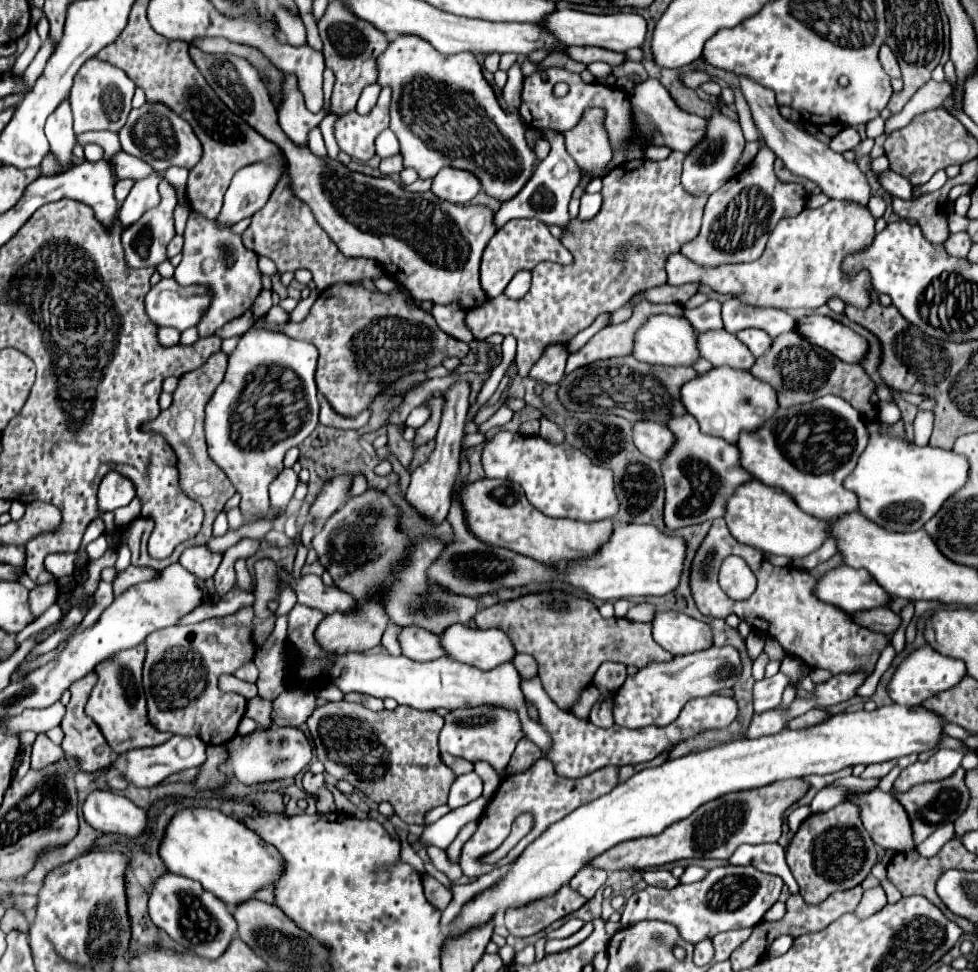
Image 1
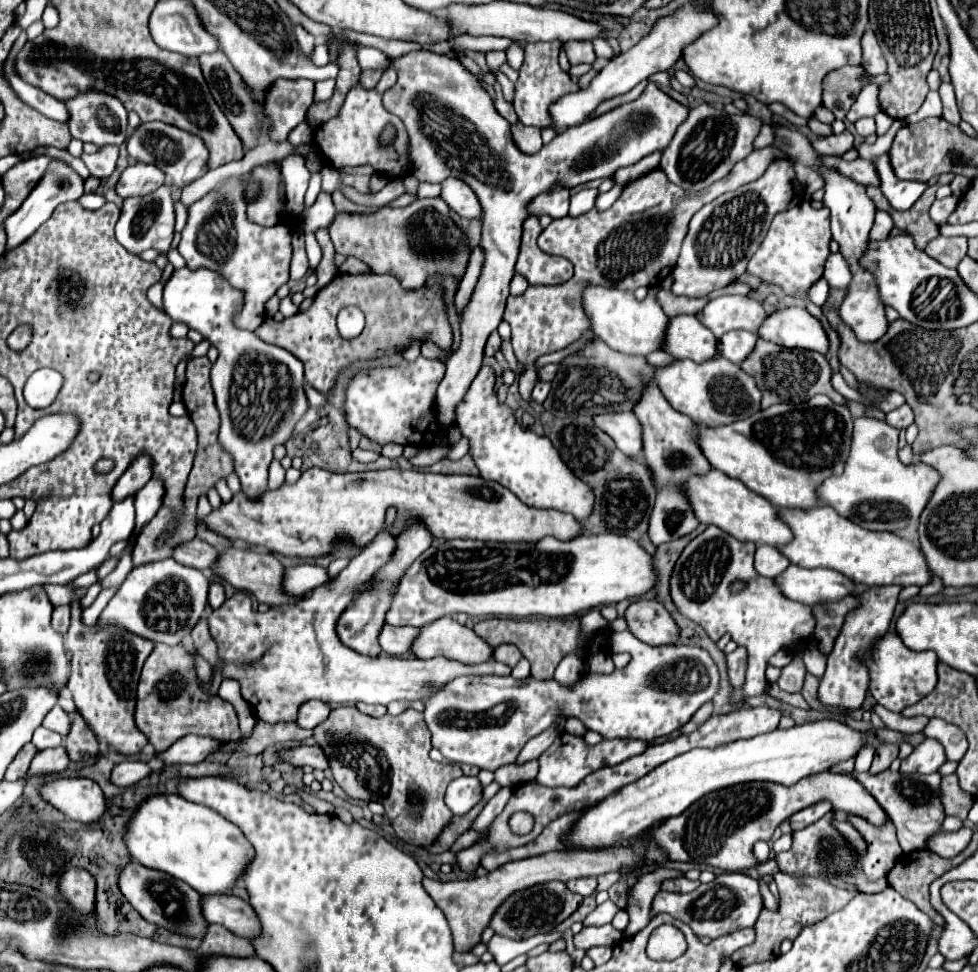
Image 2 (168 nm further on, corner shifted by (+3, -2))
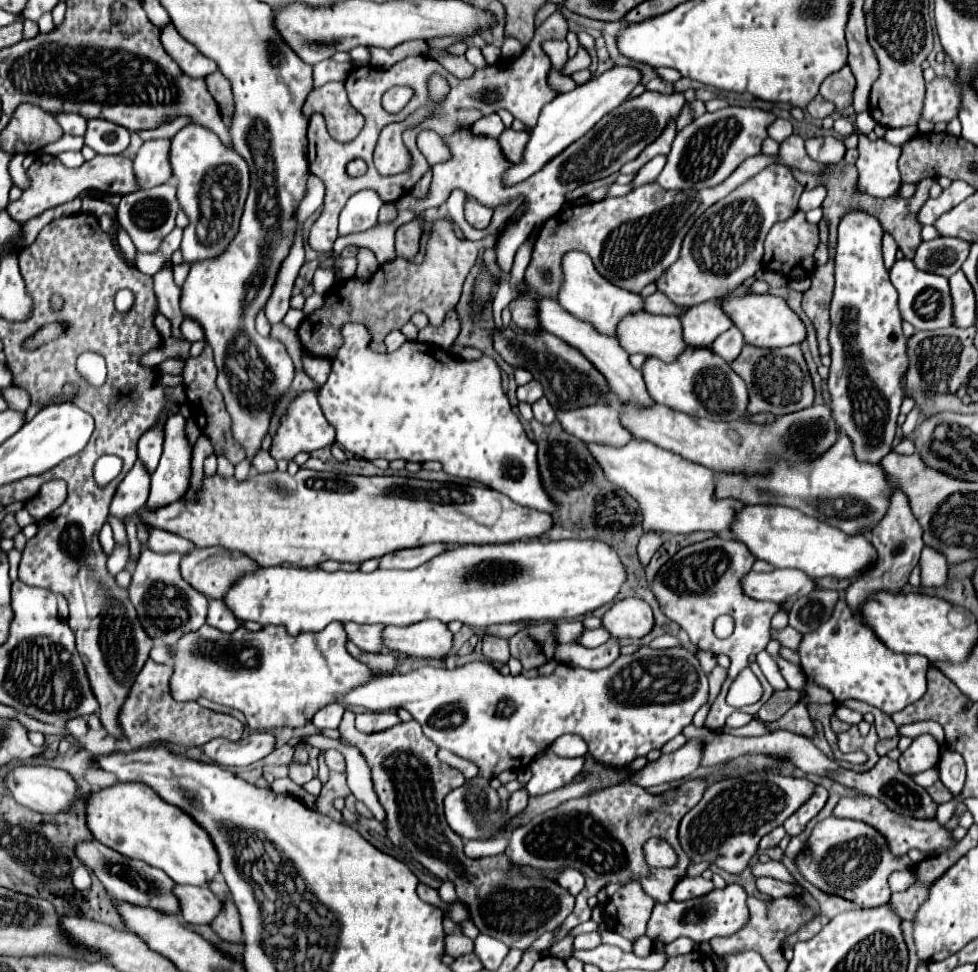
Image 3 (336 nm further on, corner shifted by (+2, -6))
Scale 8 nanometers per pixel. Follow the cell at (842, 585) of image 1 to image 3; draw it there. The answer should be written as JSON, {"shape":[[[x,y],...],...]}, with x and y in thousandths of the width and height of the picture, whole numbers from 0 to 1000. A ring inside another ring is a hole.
{"shape":[[[791,586],[787,591],[765,588],[759,599],[761,609],[771,617],[787,617],[796,621],[810,623],[820,613],[832,609],[834,597],[820,586]]]}

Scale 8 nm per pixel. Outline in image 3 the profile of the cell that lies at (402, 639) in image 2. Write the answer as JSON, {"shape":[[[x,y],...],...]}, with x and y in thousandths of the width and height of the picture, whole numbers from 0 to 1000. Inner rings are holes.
{"shape":[[[356,640],[354,644],[354,652],[356,652],[356,658],[364,660],[364,665],[372,671],[395,671],[395,665],[393,665],[393,658],[391,658],[391,650],[393,650],[393,644],[368,644],[364,640]]]}

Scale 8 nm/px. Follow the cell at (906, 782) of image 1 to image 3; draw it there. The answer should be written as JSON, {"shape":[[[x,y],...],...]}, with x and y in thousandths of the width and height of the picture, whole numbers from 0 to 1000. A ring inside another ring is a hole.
{"shape":[[[943,755],[935,759],[930,770],[922,774],[918,786],[924,796],[939,796],[949,790],[955,790],[961,782],[961,767],[951,755]]]}

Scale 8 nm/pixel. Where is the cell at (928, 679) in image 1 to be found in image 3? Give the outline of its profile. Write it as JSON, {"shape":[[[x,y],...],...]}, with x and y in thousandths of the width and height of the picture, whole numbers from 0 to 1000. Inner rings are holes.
{"shape":[[[859,615],[847,640],[828,652],[822,652],[818,663],[818,677],[824,695],[830,695],[838,706],[847,708],[855,722],[877,718],[900,728],[904,735],[914,735],[943,718],[949,710],[949,677],[939,673],[914,673],[908,669],[908,665],[900,660],[894,648],[875,640],[863,615]]]}

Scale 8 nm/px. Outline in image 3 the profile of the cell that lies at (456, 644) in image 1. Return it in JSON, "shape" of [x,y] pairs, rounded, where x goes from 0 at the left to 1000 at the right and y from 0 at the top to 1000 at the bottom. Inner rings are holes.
{"shape":[[[425,640],[425,644],[395,644],[393,660],[397,669],[425,677],[456,679],[464,667],[464,654],[454,640]]]}

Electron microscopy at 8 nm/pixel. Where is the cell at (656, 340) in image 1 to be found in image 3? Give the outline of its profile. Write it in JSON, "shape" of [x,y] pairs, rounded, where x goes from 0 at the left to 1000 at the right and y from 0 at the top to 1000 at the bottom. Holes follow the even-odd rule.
{"shape":[[[581,259],[575,265],[575,276],[577,276],[577,292],[573,296],[571,302],[571,311],[573,315],[587,323],[589,327],[593,327],[595,331],[605,333],[613,344],[630,348],[630,340],[636,327],[644,325],[644,323],[652,323],[658,319],[658,309],[652,302],[646,302],[642,298],[634,298],[632,294],[624,292],[622,288],[618,288],[605,267],[601,265],[601,261],[597,259]]]}

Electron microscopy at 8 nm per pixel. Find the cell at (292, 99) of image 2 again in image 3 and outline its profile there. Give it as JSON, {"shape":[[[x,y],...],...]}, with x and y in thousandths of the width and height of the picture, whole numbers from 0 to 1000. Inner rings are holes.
{"shape":[[[331,62],[331,64],[321,66],[319,68],[321,91],[327,91],[337,82],[354,82],[358,70],[360,70],[360,66],[346,66],[346,64],[339,64],[339,62]]]}

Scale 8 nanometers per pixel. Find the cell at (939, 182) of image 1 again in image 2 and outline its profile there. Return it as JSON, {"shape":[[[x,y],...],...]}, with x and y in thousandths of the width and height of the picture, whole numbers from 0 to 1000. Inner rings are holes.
{"shape":[[[909,156],[901,158],[899,163],[891,163],[891,169],[895,171],[895,177],[899,179],[901,198],[905,200],[905,204],[915,216],[929,216],[948,193],[944,187],[923,187],[915,183],[915,177],[911,175]]]}

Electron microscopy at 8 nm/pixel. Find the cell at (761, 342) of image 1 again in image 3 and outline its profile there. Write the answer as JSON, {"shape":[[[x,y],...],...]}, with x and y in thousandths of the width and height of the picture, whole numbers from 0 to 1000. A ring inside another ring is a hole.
{"shape":[[[748,337],[748,340],[742,340],[736,348],[732,348],[732,352],[728,354],[728,360],[736,368],[740,368],[744,374],[748,374],[757,366],[761,354],[763,352],[761,352],[761,346],[757,344],[757,340],[755,337]]]}

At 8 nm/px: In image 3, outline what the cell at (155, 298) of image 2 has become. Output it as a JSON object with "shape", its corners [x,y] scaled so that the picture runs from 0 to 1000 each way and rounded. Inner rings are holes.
{"shape":[[[160,319],[160,325],[157,325],[157,335],[162,337],[162,342],[168,346],[168,348],[172,348],[174,344],[176,344],[176,333],[174,333],[174,329],[164,321],[164,319]]]}

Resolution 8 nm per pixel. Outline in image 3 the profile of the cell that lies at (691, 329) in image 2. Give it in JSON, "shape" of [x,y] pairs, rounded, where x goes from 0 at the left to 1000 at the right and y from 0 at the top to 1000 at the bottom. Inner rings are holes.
{"shape":[[[665,321],[646,323],[632,335],[632,350],[642,364],[671,366],[679,372],[693,370],[706,356],[697,346],[693,325],[671,325]]]}

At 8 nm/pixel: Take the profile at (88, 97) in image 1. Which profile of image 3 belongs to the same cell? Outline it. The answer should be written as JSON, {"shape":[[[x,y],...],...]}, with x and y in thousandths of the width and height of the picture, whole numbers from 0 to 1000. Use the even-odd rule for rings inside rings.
{"shape":[[[90,121],[86,148],[98,158],[125,158],[133,148],[133,134],[106,121]]]}

